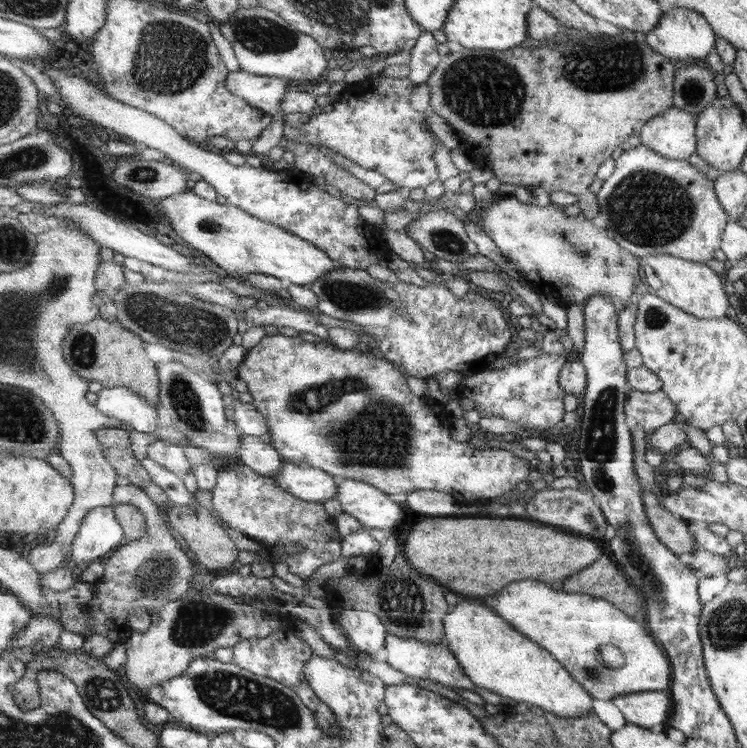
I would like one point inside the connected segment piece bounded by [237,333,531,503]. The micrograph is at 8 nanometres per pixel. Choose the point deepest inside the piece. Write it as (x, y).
(367, 425)

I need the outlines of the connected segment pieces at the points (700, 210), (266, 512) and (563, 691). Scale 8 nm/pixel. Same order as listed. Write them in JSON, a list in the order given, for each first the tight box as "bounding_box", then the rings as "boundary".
[{"bounding_box":[599,144,731,263],"boundary":[[[641,144],[624,151],[616,160],[614,173],[599,190],[599,219],[625,250],[639,258],[669,254],[690,262],[706,263],[713,260],[715,250],[721,248],[723,233],[731,220],[717,197],[714,182],[688,160],[665,158]]]},{"bounding_box":[212,463,343,580],"boundary":[[[241,463],[224,465],[218,469],[218,485],[212,488],[214,510],[229,527],[269,548],[285,548],[299,544],[302,551],[284,554],[279,558],[289,570],[308,580],[324,564],[342,557],[343,537],[337,530],[335,517],[320,502],[309,502],[281,488],[273,478],[255,472]]]},{"bounding_box":[443,600,594,718],"boundary":[[[465,600],[463,604],[449,611],[443,622],[446,630],[445,644],[455,653],[467,676],[478,687],[494,692],[503,699],[526,702],[528,706],[538,706],[563,718],[583,718],[592,712],[594,696],[573,678],[563,663],[537,642],[519,633],[511,623],[499,617],[489,606],[483,606],[475,600]]]}]

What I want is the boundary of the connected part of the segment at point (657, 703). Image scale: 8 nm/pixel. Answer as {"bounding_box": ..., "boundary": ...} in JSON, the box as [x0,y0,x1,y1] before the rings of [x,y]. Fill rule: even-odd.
{"bounding_box":[612,689,673,730],"boundary":[[[669,689],[621,695],[615,697],[612,701],[621,709],[627,722],[653,730],[659,729],[662,724],[669,720],[673,706],[673,699]]]}

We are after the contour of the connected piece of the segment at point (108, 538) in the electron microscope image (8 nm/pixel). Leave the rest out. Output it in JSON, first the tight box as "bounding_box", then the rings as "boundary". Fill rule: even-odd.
{"bounding_box":[71,507,124,567],"boundary":[[[114,507],[94,508],[81,525],[71,552],[71,560],[75,564],[85,562],[88,567],[97,558],[116,550],[123,540],[124,528],[117,518]]]}

